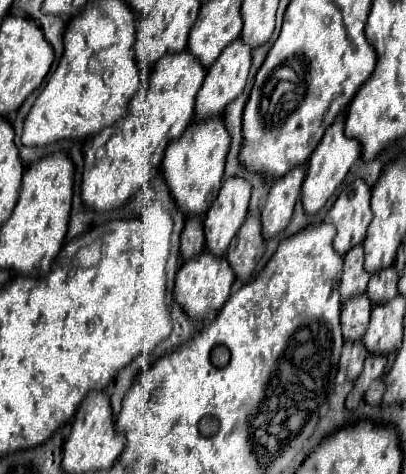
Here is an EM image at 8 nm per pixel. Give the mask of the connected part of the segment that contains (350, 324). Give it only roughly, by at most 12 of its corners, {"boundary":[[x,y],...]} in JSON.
{"boundary":[[353,297],[341,307],[343,339],[357,341],[369,325],[371,301]]}

